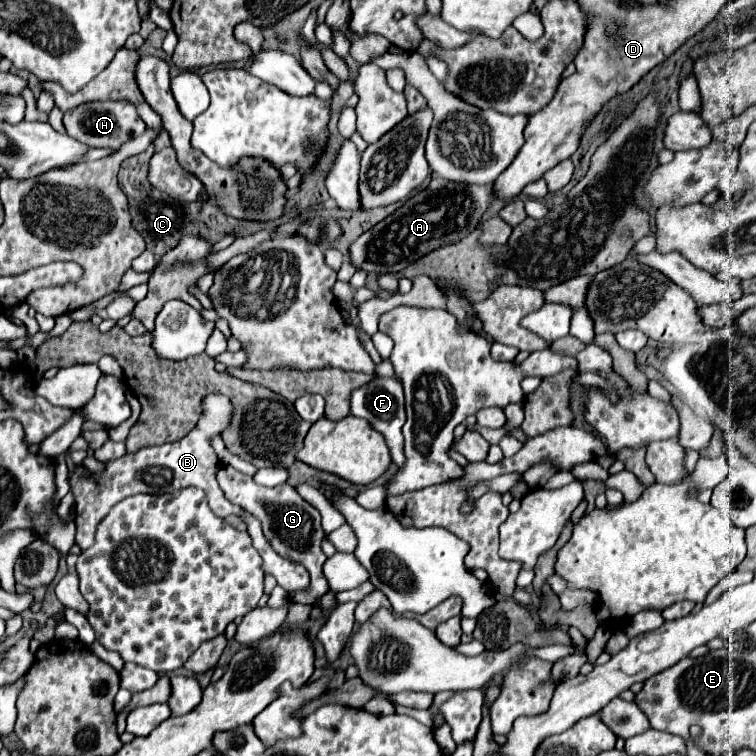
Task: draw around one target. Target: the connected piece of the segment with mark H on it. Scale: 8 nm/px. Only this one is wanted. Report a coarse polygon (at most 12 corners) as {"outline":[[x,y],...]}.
{"outline":[[101,100],[65,112],[89,148],[117,150],[145,132],[135,104]]}

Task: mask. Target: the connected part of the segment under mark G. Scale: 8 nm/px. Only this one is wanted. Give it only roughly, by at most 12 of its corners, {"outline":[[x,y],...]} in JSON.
{"outline":[[233,466],[217,482],[261,522],[277,554],[309,570],[301,592],[327,592],[321,516],[293,486],[259,486]]}

